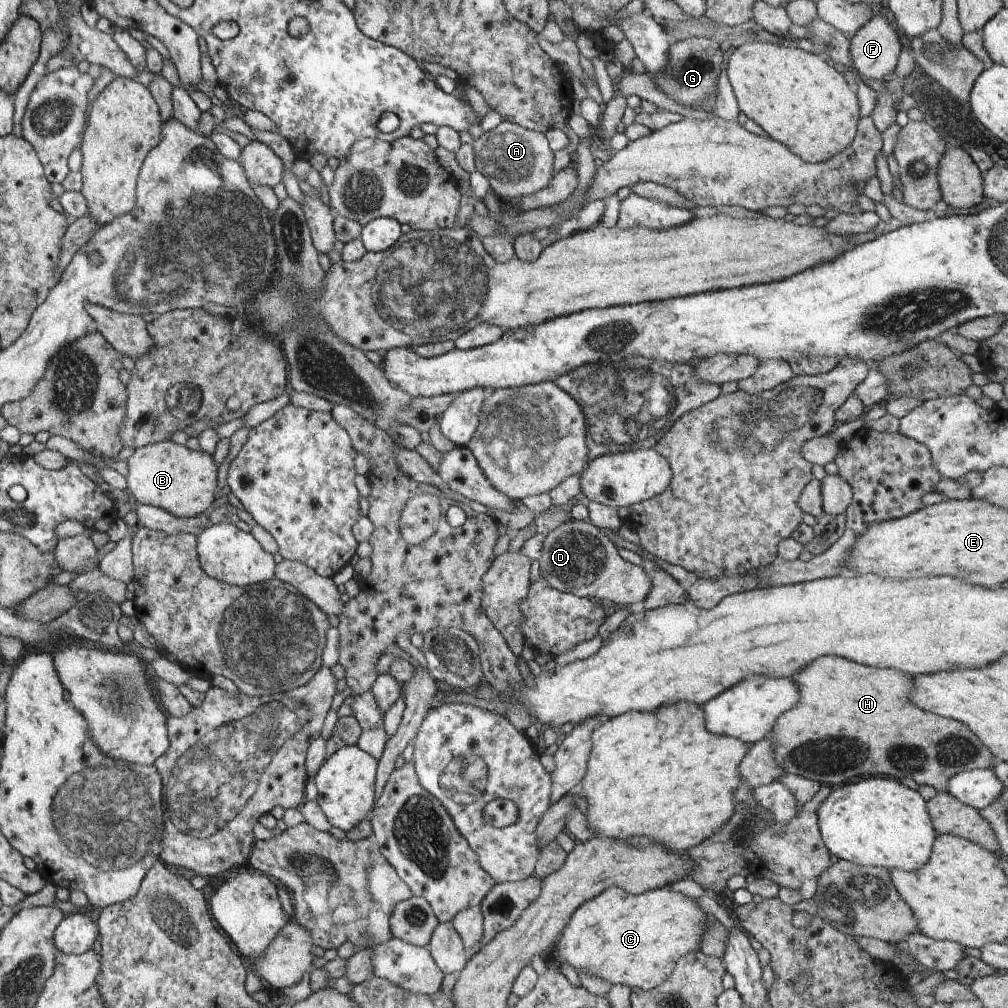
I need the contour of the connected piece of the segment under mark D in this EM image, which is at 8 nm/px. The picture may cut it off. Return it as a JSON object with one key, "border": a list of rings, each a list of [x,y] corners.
{"border":[[[579,520],[568,521],[566,523],[562,523],[559,525],[554,531],[552,531],[549,535],[543,536],[538,533],[536,536],[530,538],[523,544],[521,551],[531,560],[538,560],[540,563],[541,576],[547,580],[547,583],[550,584],[551,587],[558,589],[562,592],[574,593],[574,595],[578,597],[589,597],[589,598],[601,598],[603,600],[611,600],[618,604],[632,605],[636,604],[636,602],[642,602],[651,591],[653,580],[650,577],[650,574],[642,567],[636,566],[627,560],[624,560],[619,553],[619,549],[608,539],[608,536],[605,536],[602,530],[600,530],[597,526],[594,526],[591,522],[584,522]]]}

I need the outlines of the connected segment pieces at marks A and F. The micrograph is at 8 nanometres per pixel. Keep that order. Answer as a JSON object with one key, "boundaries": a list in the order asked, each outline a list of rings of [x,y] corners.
{"boundaries":[[[[512,121],[500,122],[493,130],[474,139],[471,145],[477,171],[489,179],[491,191],[504,203],[522,200],[524,195],[542,190],[556,174],[554,153],[544,133]]],[[[881,9],[862,28],[859,28],[849,41],[853,60],[851,70],[857,78],[866,76],[866,78],[874,78],[874,80],[884,80],[886,76],[893,74],[896,64],[898,64],[903,38],[896,26],[886,19]]]]}

